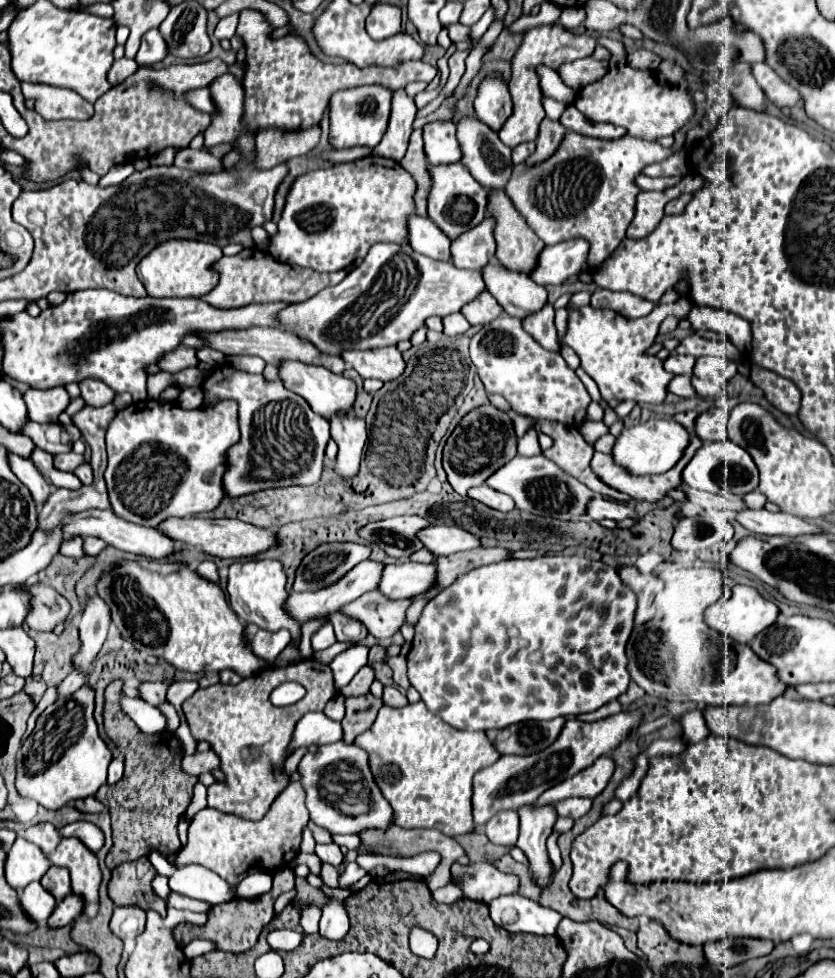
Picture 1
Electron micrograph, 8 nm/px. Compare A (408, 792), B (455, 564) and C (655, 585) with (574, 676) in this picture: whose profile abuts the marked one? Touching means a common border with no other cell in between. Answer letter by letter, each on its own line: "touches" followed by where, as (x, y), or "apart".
A: touches (447, 722)
B: touches (468, 572)
C: touches (632, 591)

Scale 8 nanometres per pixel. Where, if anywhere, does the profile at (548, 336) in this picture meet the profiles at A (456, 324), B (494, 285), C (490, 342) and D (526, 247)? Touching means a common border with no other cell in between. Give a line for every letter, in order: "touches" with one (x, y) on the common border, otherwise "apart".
A: apart
B: touches (534, 312)
C: touches (536, 340)
D: apart

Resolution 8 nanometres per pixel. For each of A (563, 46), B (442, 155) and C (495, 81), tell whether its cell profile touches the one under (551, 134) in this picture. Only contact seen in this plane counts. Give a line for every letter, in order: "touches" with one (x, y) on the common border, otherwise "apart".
A: touches (538, 128)
B: apart
C: apart

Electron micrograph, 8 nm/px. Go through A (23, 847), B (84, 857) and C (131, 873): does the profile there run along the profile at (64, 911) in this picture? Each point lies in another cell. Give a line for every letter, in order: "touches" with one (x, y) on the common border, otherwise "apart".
A: apart
B: touches (78, 896)
C: apart

